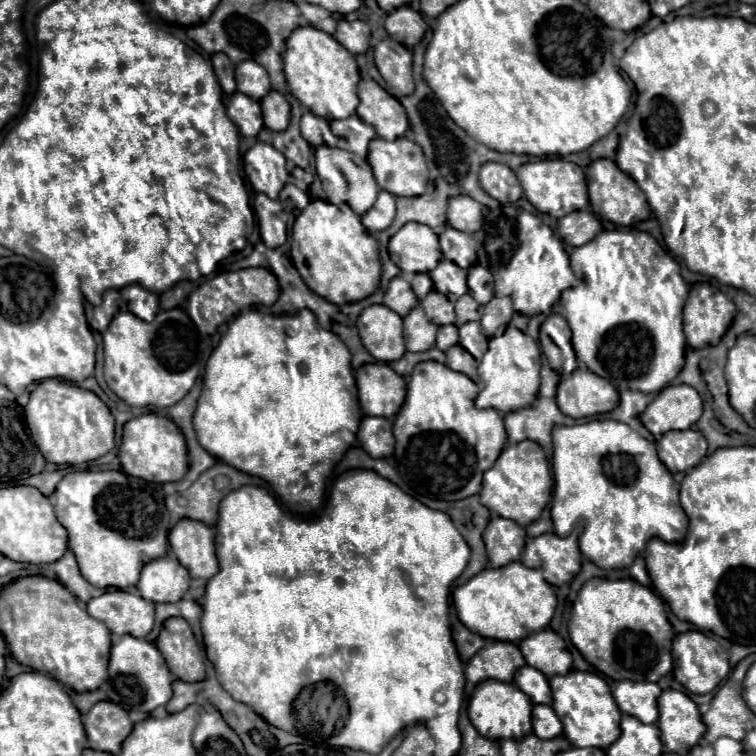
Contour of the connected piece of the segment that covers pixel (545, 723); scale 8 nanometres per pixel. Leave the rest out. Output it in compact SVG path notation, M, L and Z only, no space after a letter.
M535 706L533 708L533 732L537 736L541 736L543 740L561 736L561 732L563 732L561 720L553 712L551 706Z

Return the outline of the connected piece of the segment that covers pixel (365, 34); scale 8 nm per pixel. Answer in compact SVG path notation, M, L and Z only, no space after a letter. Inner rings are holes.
M339 20L337 32L333 34L335 40L339 44L343 44L349 52L353 54L363 54L369 48L369 36L371 36L371 28L367 22L355 20L355 22L347 22L347 20Z

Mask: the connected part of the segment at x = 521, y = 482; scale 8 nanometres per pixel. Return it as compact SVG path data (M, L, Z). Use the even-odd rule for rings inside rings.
M523 440L515 446L505 446L495 466L489 472L485 472L483 490L479 492L479 496L481 504L485 504L485 508L489 508L493 514L509 518L519 526L527 526L541 516L543 508L551 500L551 490L553 490L553 478L543 448L533 440Z

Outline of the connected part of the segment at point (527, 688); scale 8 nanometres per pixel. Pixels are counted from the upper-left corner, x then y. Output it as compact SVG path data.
M533 666L521 668L521 672L517 672L517 676L515 676L515 684L533 700L533 704L551 704L553 702L547 676L541 674Z

